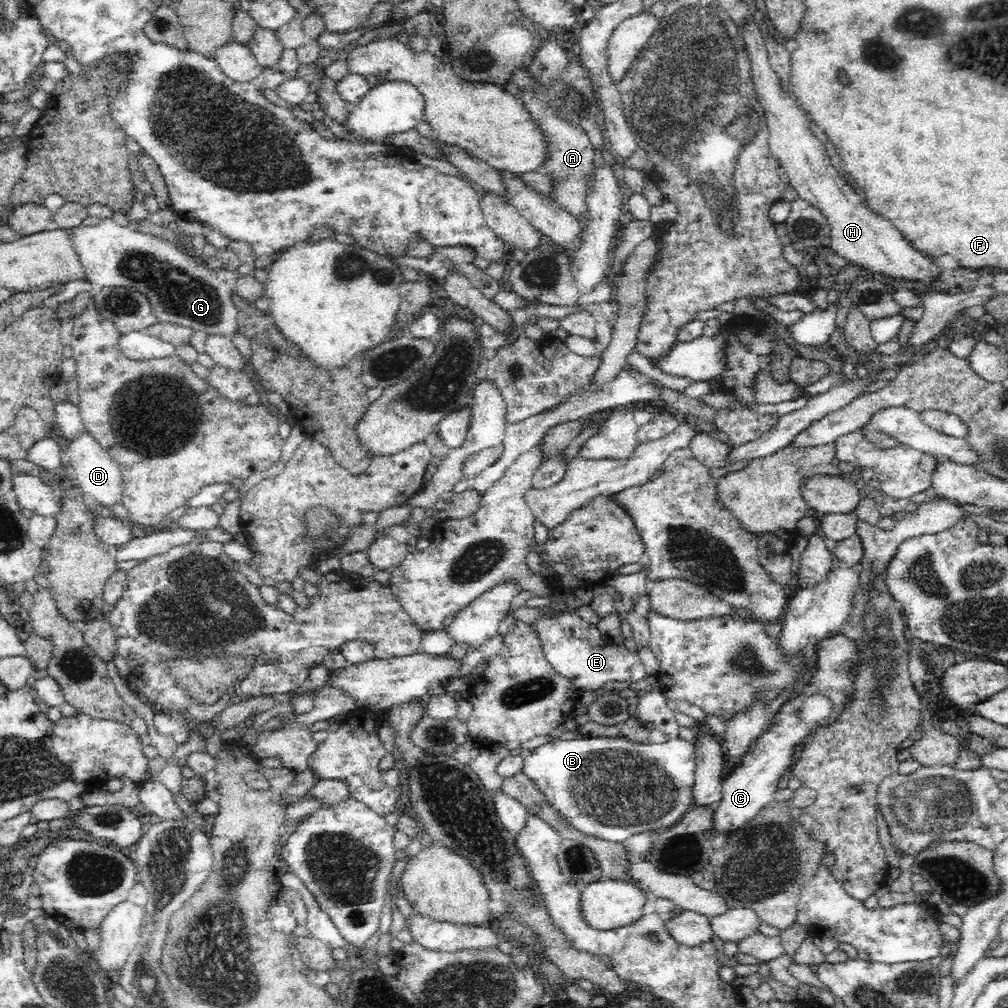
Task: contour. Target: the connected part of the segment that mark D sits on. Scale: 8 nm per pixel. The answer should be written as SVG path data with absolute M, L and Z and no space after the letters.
M80 431L76 436L68 440L66 450L70 454L71 466L76 473L78 489L86 497L98 504L100 509L106 506L120 504L123 478L116 461L100 446L92 434L88 431Z

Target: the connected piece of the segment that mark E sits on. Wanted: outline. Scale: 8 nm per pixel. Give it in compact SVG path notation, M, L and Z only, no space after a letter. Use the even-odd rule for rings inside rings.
M563 613L557 618L544 618L534 628L540 633L546 661L582 692L602 692L602 686L607 682L630 684L644 680L649 675L636 650L631 651L625 644L616 646L595 625L584 622L578 615Z

